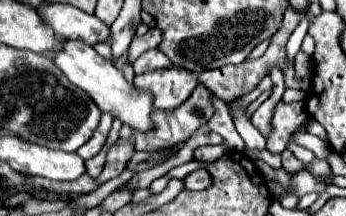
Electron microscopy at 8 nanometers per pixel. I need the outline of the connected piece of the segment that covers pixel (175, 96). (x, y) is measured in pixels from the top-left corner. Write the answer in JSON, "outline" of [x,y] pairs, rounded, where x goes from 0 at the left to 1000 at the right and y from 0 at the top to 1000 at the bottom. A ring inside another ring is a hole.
{"outline":[[[494,306],[494,315],[442,324],[442,333],[413,333],[390,352],[384,380],[408,417],[442,426],[448,500],[494,509],[529,481],[552,444],[575,370],[569,370],[569,343],[517,306]]]}

